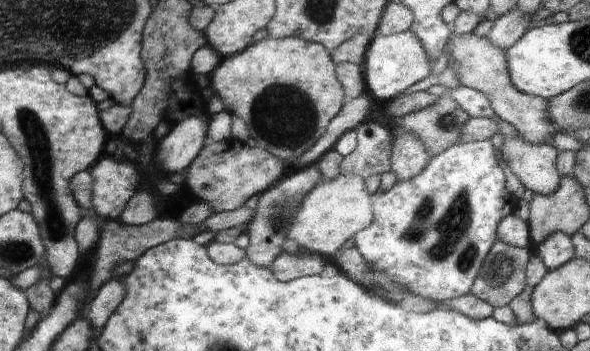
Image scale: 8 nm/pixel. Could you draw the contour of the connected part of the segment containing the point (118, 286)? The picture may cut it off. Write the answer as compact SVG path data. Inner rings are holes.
M112 278L104 283L99 292L91 301L91 309L87 315L95 331L99 331L111 314L120 307L120 303L125 299L125 281L121 278Z

